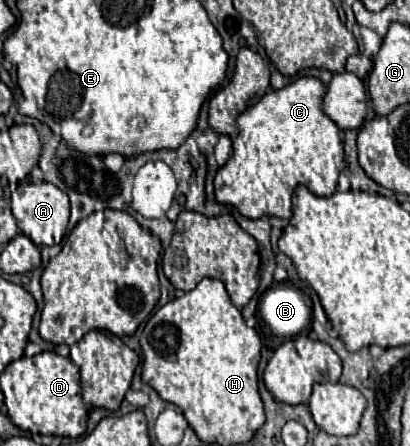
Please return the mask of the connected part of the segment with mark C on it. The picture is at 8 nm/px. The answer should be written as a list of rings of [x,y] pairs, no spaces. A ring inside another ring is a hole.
[[[298,77],[284,89],[266,93],[256,105],[248,107],[238,117],[240,135],[232,143],[232,155],[224,167],[218,169],[214,179],[216,199],[220,203],[230,203],[244,217],[256,219],[264,215],[274,215],[282,219],[292,217],[292,191],[296,185],[306,185],[314,195],[328,197],[336,191],[338,175],[344,163],[344,149],[340,131],[336,123],[322,111],[322,97],[326,87],[316,77]]]

